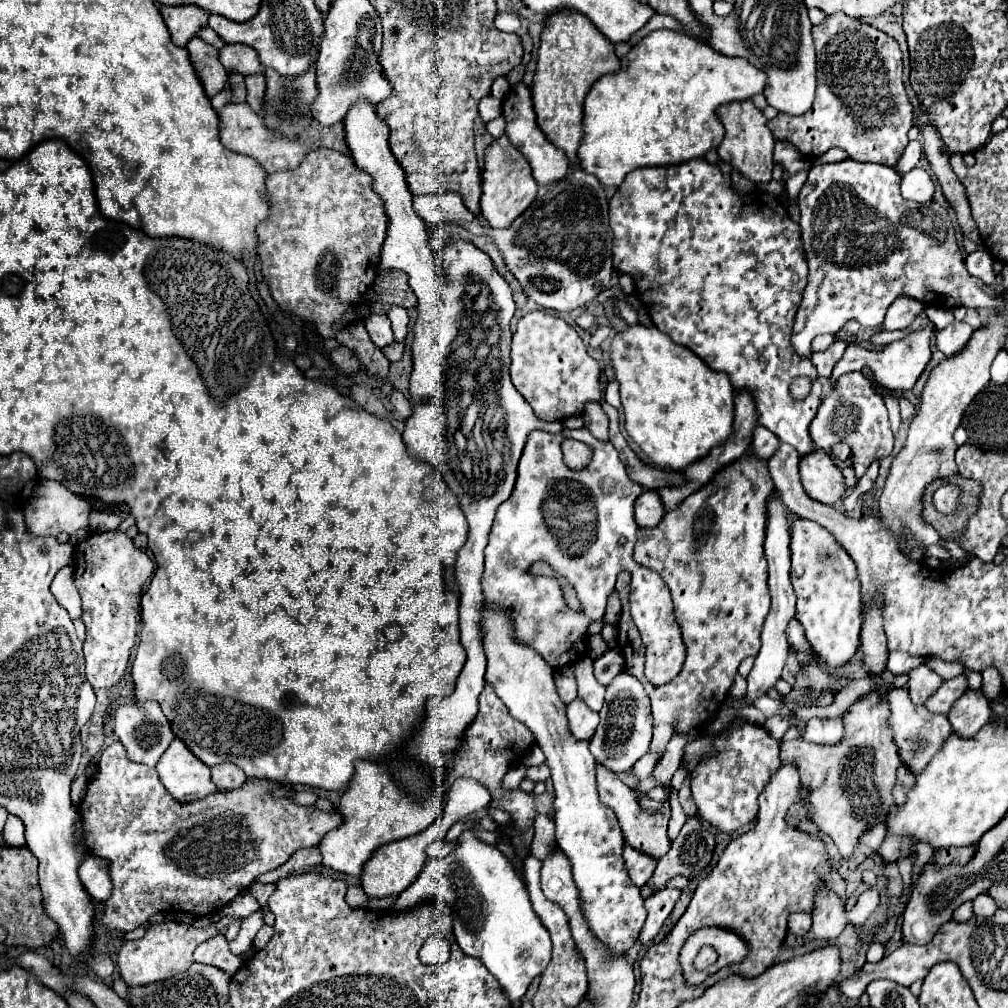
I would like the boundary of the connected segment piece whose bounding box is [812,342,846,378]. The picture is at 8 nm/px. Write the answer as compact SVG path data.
M832 342L824 352L812 354L812 364L816 366L820 378L828 378L832 374L836 362L844 356L844 350L846 350L844 342Z

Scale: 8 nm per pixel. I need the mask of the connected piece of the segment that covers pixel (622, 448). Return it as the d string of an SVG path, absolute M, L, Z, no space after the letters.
M606 402L602 404L602 408L604 408L606 416L610 418L610 442L618 450L620 460L624 462L624 466L628 470L628 476L636 484L640 484L644 488L652 488L652 490L662 488L662 486L682 486L682 484L686 484L686 476L682 472L672 472L672 470L664 472L660 468L652 468L650 464L644 464L630 450L630 446L624 440L624 436L620 434L620 428L618 428L620 426L620 422L618 422L618 410L614 406L606 404Z

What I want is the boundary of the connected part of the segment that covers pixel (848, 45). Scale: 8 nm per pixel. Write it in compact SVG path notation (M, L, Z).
M846 14L828 16L820 26L812 28L812 36L816 44L818 64L818 88L812 110L802 116L778 114L774 120L768 122L774 138L792 142L798 152L802 152L810 160L822 156L830 148L842 148L848 152L848 158L856 162L878 162L886 166L896 166L908 144L908 130L914 124L914 110L902 82L902 52L896 40L860 20L848 18Z

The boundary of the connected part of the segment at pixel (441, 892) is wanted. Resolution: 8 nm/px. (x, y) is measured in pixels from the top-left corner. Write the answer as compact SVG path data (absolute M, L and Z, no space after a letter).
M468 830L462 832L456 848L448 856L428 860L424 864L420 876L416 878L416 882L408 890L404 890L404 894L398 896L398 900L392 904L390 910L406 912L406 910L420 906L420 902L424 902L424 900L442 900L442 902L448 902L448 906L452 906L454 936L456 936L458 946L466 954L478 958L498 978L504 994L512 1002L520 1000L524 996L532 978L542 974L544 966L550 962L550 950L552 950L550 934L542 928L542 922L536 918L536 914L532 910L526 884L522 884L514 866L500 850L496 846L490 846L490 844L478 840L474 832L468 832Z

